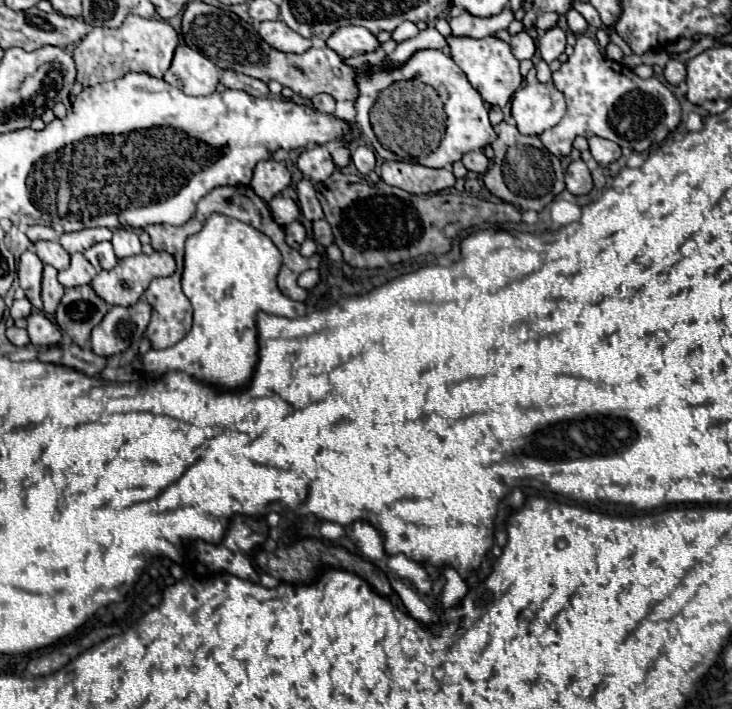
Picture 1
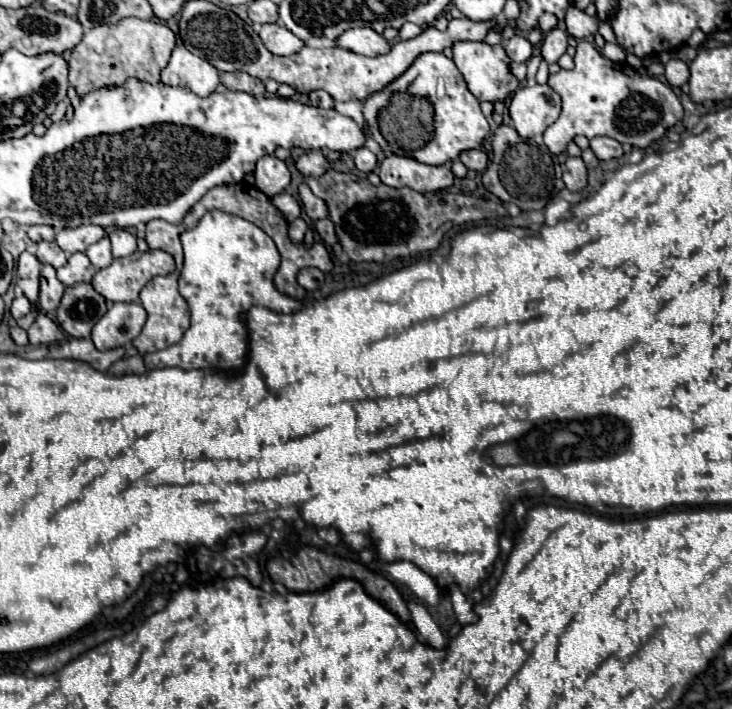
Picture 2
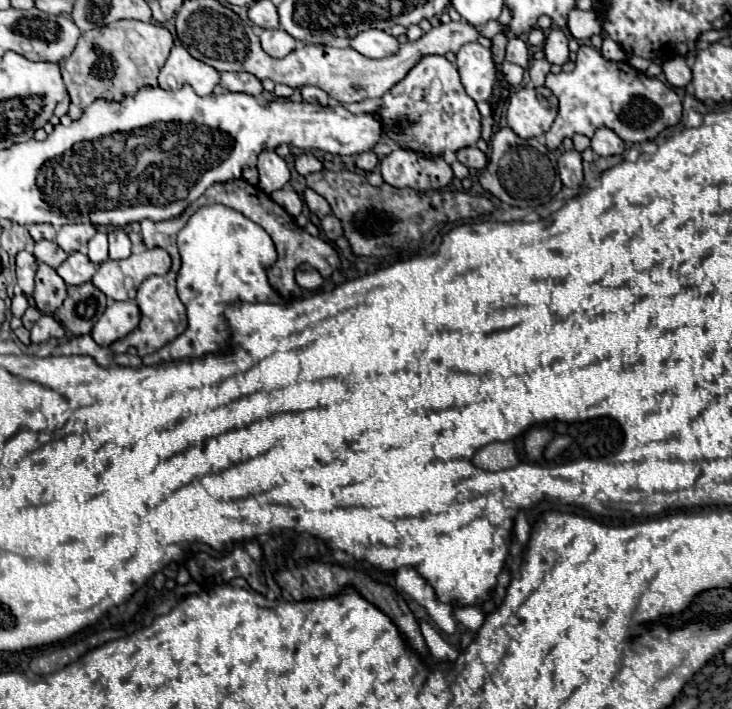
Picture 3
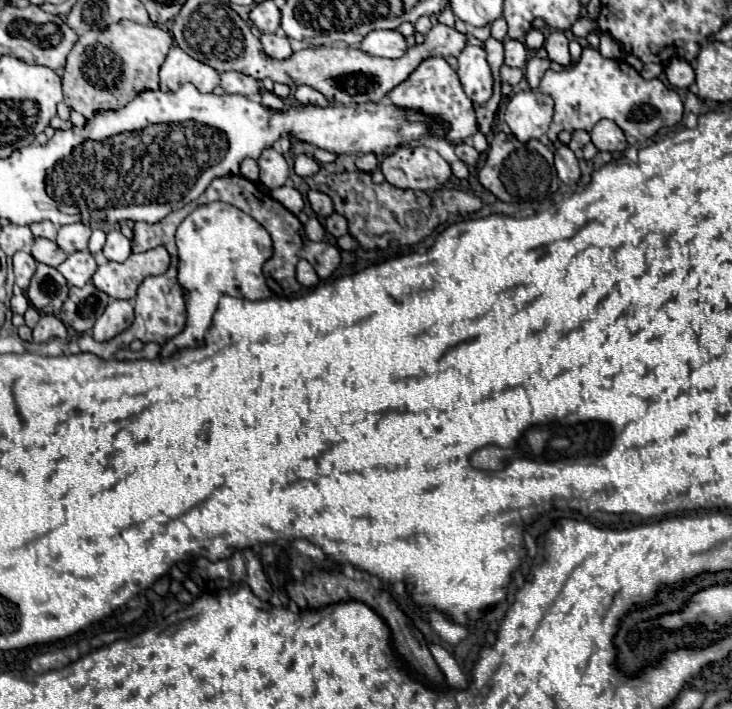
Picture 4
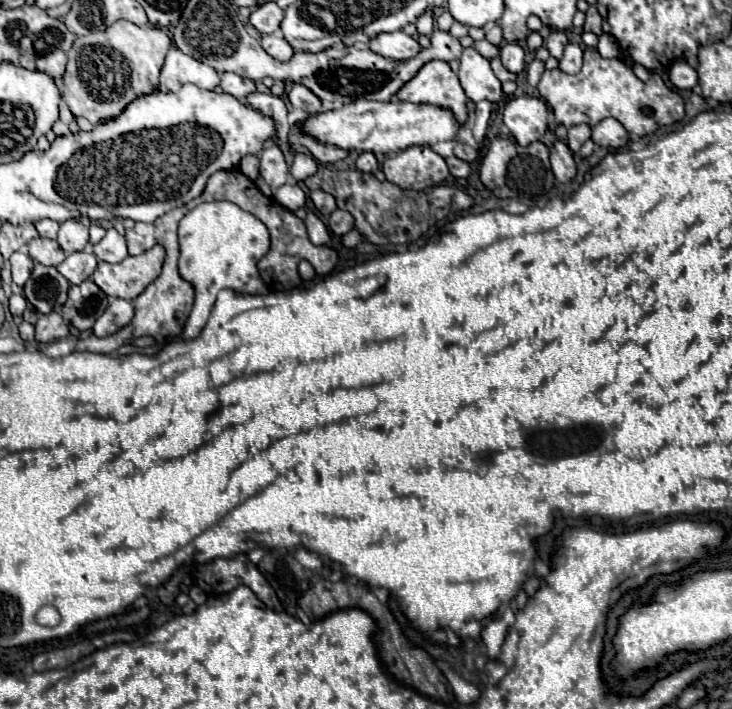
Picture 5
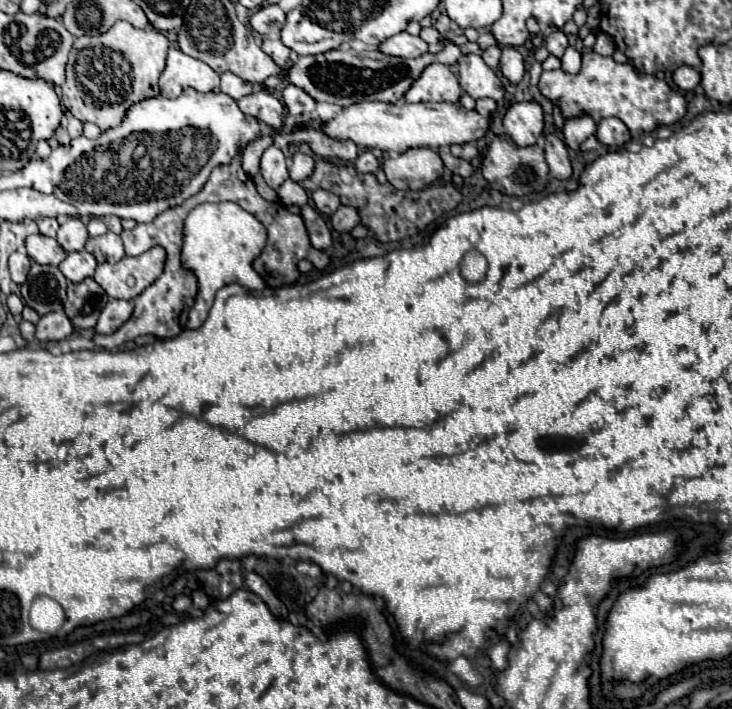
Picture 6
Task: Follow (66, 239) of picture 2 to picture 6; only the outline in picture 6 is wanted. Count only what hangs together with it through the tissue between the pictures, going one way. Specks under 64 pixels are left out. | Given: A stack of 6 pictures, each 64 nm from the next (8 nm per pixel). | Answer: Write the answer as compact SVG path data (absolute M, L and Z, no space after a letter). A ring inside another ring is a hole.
M68 216L60 230L58 230L58 242L66 252L74 252L74 250L84 250L84 244L88 240L88 230L82 224L80 218L76 216Z

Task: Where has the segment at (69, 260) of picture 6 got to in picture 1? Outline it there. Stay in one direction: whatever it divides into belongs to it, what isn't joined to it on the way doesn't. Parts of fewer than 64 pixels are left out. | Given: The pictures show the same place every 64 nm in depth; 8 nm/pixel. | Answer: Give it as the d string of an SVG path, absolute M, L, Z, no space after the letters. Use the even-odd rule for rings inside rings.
M72 254L70 266L66 270L58 272L58 282L66 288L80 286L80 284L90 284L90 280L96 276L94 266L82 256L82 254Z

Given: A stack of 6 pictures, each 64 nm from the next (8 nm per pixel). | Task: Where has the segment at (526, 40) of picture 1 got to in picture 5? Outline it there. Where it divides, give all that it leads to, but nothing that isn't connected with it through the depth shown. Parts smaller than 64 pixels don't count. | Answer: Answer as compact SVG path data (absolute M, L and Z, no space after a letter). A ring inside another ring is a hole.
M504 42L500 46L500 58L502 58L502 64L508 72L514 72L514 74L520 74L524 70L524 52L518 44L508 44Z

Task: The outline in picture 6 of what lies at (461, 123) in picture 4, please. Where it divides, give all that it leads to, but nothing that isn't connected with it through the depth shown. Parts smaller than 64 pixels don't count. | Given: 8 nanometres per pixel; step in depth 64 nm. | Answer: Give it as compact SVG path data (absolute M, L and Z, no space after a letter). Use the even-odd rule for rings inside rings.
M430 64L404 96L408 102L458 102L460 84L444 64Z

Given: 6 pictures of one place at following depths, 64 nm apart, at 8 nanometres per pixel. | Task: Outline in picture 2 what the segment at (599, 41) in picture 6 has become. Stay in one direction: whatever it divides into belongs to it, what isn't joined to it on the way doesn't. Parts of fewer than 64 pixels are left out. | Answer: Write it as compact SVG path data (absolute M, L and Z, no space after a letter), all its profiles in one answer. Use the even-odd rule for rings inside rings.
M606 42L606 46L602 48L602 54L604 54L608 60L612 60L612 62L624 62L624 60L626 60L624 48L620 48L618 44L610 44L610 42Z

